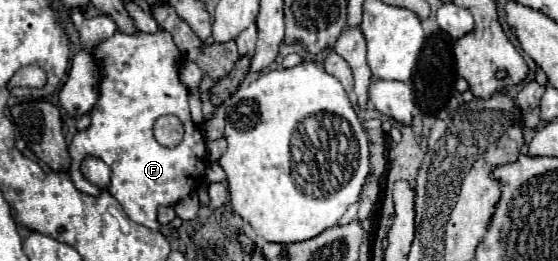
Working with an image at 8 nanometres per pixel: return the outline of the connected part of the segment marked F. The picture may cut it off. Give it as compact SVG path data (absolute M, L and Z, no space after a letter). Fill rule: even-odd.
M161 29L155 35L137 33L133 37L115 33L95 49L95 55L103 63L99 103L89 113L91 125L85 131L79 131L69 145L73 159L69 177L79 191L99 195L101 189L89 183L81 173L81 163L87 157L105 161L111 167L107 191L121 203L127 217L151 231L159 231L159 207L173 207L189 197L207 169L205 139L191 121L187 87L179 81L179 65L175 61L179 51L171 35ZM161 115L177 115L185 125L185 137L175 149L159 145L153 137L153 123Z

